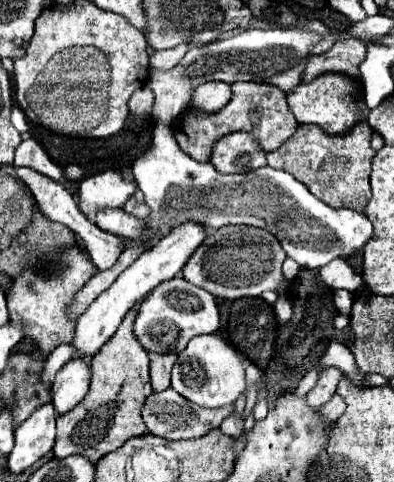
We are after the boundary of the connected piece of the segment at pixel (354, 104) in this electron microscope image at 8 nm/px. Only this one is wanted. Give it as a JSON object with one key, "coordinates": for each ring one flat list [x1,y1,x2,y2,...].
{"coordinates":[[323,74,309,84,299,84,291,94,287,94,287,104,295,114,297,122,317,124,331,134,341,134,345,132,345,128,353,128,357,122,367,120,369,114,363,98,363,86,343,74]]}

